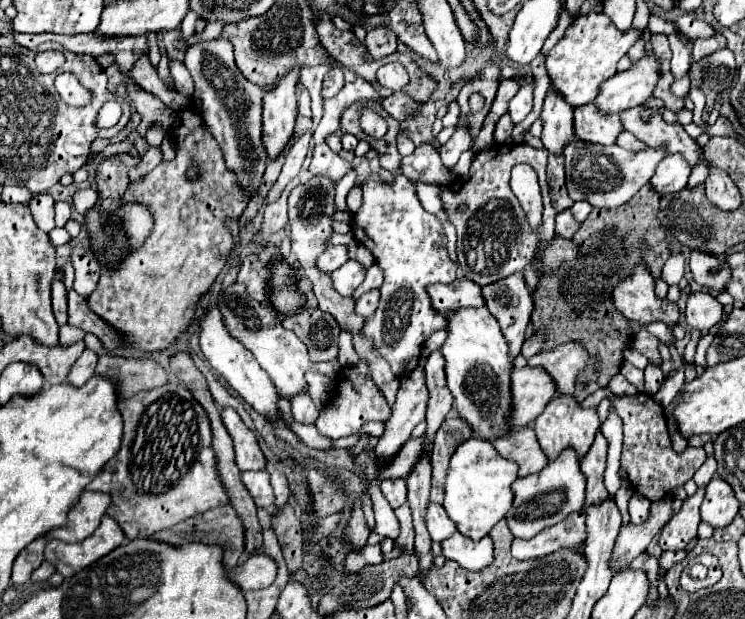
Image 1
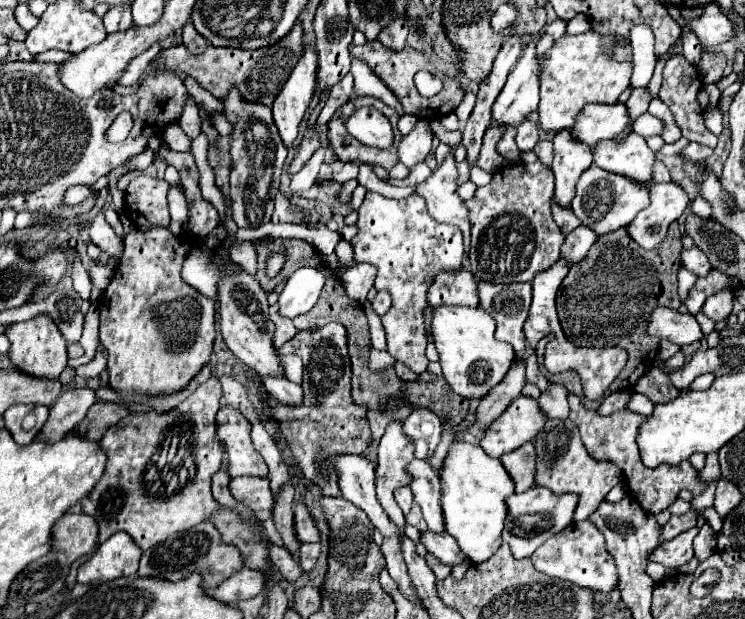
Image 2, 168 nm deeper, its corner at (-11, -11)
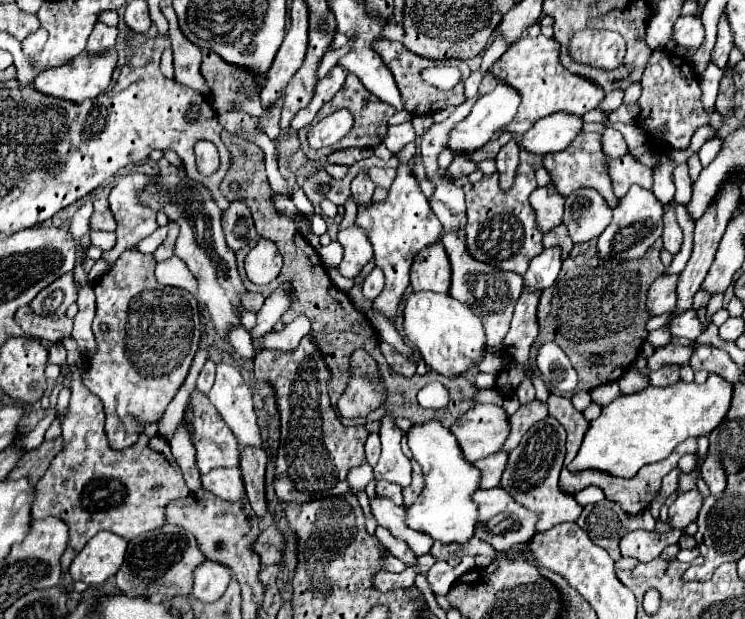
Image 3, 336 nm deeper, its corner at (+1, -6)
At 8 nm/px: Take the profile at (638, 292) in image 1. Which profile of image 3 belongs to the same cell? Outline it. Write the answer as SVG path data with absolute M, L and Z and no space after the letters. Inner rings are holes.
M688 310L670 322L670 330L672 330L672 336L682 336L682 338L688 338L694 342L702 334L702 324L700 324L696 312Z

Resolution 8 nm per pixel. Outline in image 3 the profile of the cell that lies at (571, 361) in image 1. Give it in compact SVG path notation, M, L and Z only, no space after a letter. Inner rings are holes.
M534 400L534 402L530 402L528 406L520 406L518 412L508 418L508 422L510 422L510 434L508 434L502 450L510 454L510 452L518 446L518 442L520 442L520 438L526 434L526 430L528 430L532 424L536 424L538 420L544 420L546 416L548 416L548 408L546 408L546 404L540 402L540 400Z

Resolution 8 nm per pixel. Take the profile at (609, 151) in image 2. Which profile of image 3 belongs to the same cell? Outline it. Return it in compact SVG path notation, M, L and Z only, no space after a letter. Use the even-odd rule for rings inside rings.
M626 154L616 160L608 158L608 170L612 170L612 186L618 198L624 198L632 184L652 190L652 170L636 162L632 154Z

